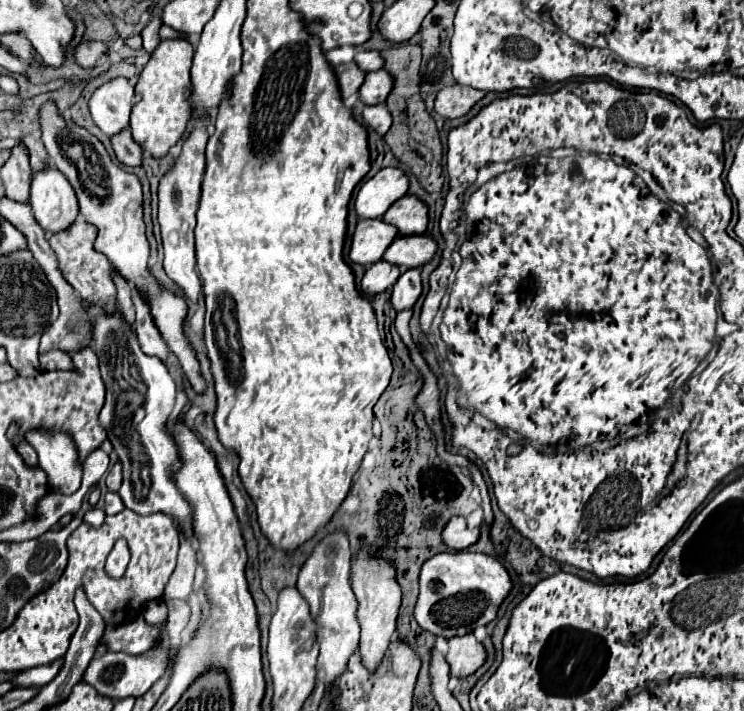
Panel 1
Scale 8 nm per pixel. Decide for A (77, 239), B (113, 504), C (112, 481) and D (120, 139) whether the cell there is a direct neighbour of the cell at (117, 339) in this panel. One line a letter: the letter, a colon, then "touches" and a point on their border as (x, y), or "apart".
A: touches (102, 308)
B: touches (121, 499)
C: touches (121, 475)
D: apart

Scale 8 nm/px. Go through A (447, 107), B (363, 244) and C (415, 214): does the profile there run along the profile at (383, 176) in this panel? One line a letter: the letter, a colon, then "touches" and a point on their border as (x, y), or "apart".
A: apart
B: touches (370, 218)
C: touches (392, 204)

